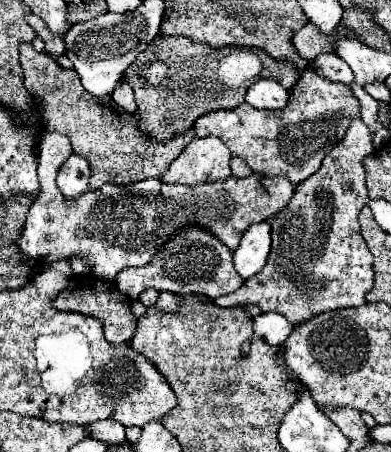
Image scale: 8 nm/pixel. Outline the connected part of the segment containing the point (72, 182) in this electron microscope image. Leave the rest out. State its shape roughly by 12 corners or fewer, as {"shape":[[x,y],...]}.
{"shape":[[72,154],[56,184],[68,198],[88,192],[90,168]]}

